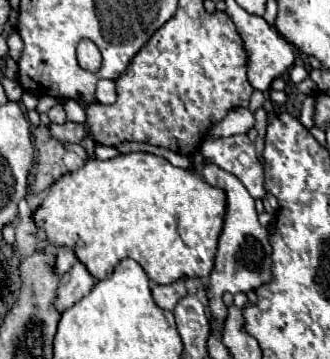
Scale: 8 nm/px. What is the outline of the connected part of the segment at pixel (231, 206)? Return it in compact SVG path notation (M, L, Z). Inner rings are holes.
M209 161L203 165L201 175L211 185L217 185L227 191L227 215L225 215L223 233L219 237L219 249L215 255L215 269L209 275L209 281L205 281L205 295L207 295L209 315L211 315L211 327L219 329L225 321L225 303L221 299L225 291L229 291L233 295L257 291L259 287L273 281L273 275L271 275L273 249L269 243L269 231L257 219L255 199L249 195L249 191L243 187L243 183L233 173L225 171Z

